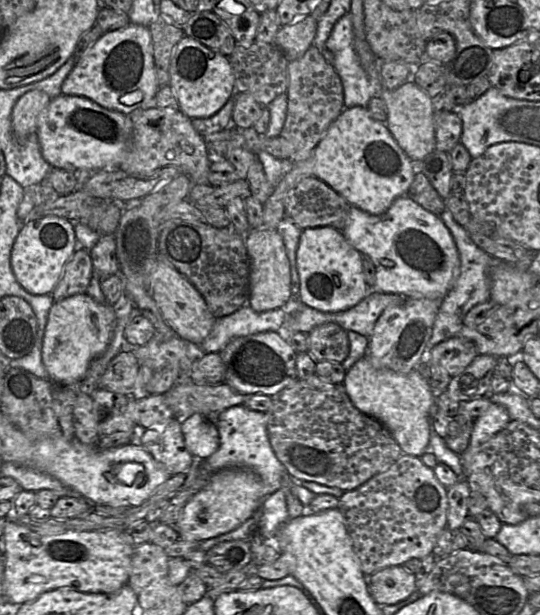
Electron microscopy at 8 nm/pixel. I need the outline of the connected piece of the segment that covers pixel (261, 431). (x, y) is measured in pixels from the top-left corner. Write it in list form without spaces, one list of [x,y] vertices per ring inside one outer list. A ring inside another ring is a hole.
[[[239,405],[223,410],[217,417],[215,425],[220,439],[218,450],[202,461],[206,473],[214,473],[225,468],[240,468],[253,471],[263,486],[263,498],[279,490],[291,478],[285,466],[275,455],[269,441],[268,414]]]

